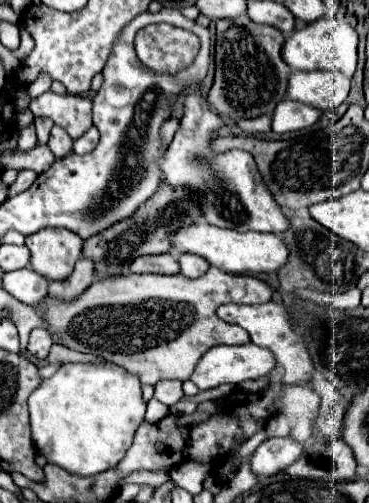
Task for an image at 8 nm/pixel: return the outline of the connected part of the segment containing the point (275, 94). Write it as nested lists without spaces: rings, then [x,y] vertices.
[[[249,16],[217,20],[217,52],[215,52],[215,82],[209,90],[209,104],[221,116],[257,118],[273,114],[273,108],[285,98],[291,68],[281,58],[285,36],[273,26],[257,24]]]

